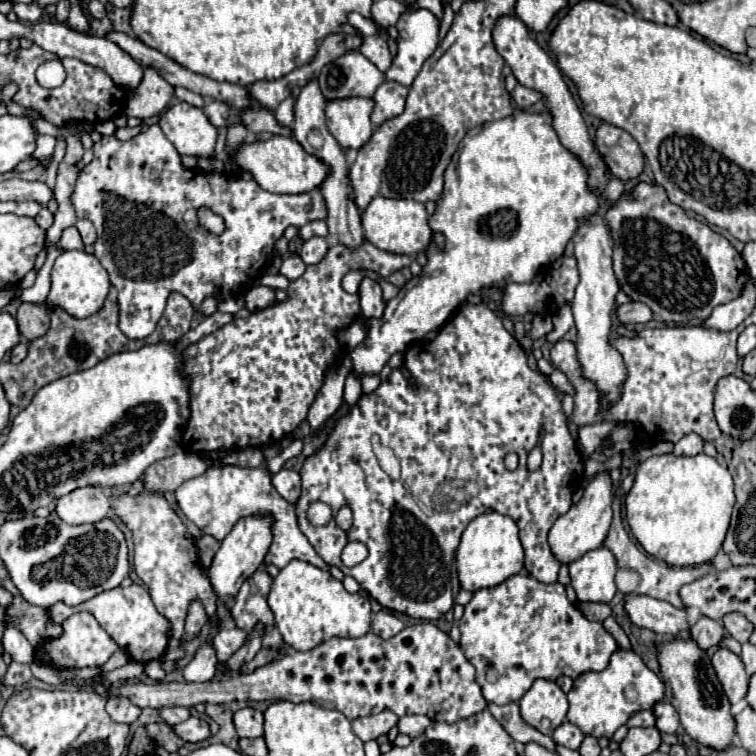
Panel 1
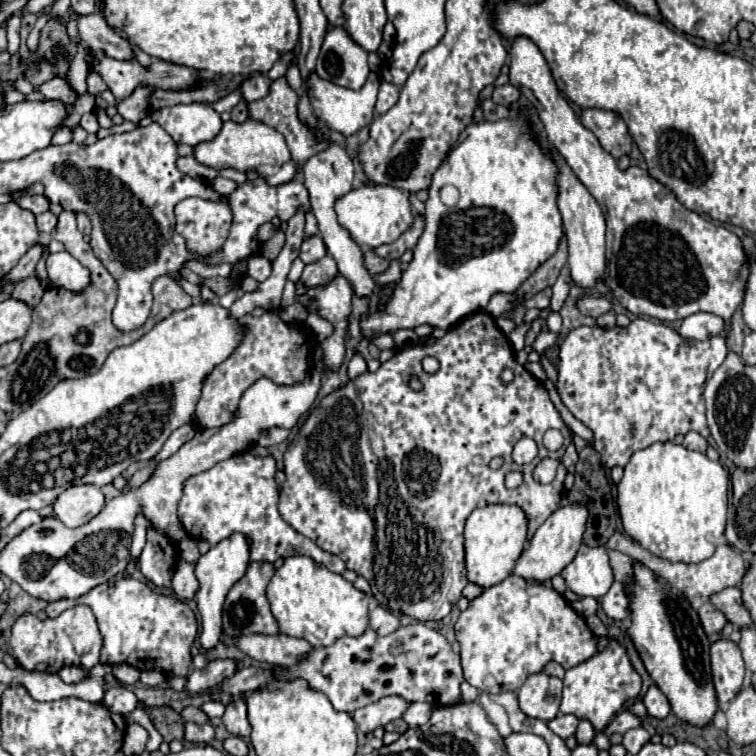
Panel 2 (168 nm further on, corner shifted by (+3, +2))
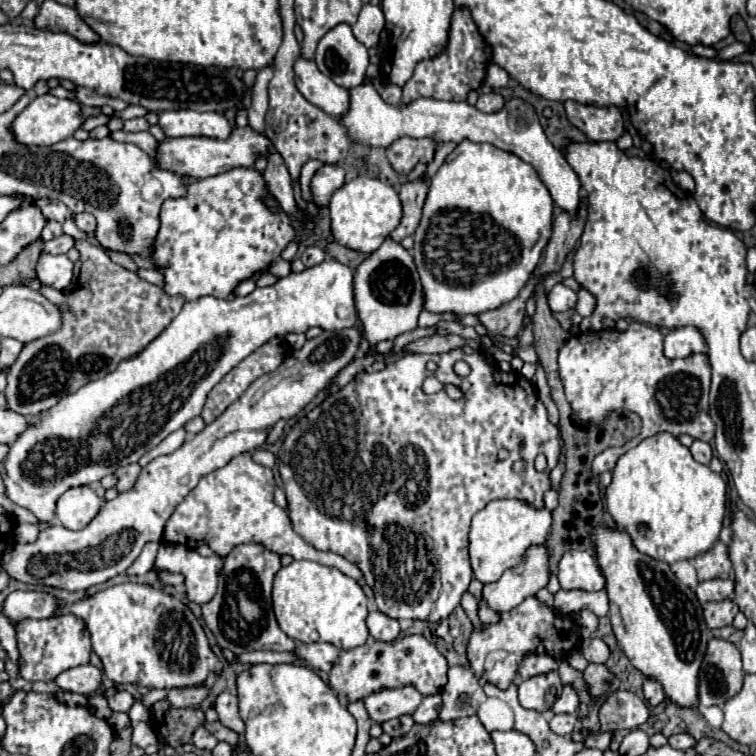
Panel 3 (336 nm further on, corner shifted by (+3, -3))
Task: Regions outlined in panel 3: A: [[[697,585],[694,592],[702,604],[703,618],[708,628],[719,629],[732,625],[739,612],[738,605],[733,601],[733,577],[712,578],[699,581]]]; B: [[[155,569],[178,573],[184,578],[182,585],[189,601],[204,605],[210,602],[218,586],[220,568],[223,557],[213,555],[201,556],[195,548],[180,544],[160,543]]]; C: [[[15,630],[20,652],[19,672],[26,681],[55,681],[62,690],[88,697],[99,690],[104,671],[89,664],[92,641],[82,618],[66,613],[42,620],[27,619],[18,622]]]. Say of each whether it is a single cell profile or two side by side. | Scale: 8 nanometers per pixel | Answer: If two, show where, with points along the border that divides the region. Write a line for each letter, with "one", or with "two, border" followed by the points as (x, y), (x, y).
A: two, border (732, 599), (712, 600), (702, 604)
B: one
C: two, border (88, 664), (65, 669), (55, 680)

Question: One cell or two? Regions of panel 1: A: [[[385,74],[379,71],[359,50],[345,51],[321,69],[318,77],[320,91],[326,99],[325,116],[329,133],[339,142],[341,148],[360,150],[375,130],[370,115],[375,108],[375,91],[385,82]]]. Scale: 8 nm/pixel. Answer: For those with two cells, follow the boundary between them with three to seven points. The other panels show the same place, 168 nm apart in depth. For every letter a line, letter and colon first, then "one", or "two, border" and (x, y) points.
A: two, border (371, 98), (365, 96), (346, 96), (326, 100)

